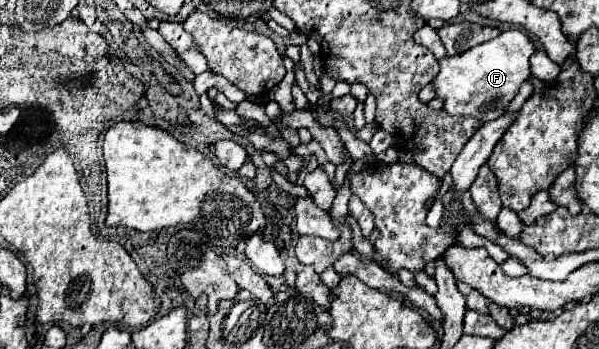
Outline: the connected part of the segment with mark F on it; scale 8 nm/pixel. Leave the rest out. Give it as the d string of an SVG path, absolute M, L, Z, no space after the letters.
M509 29L497 35L493 41L475 45L457 57L445 55L439 61L441 71L431 85L435 87L437 97L443 99L443 109L449 115L469 115L481 123L493 121L505 113L509 101L519 93L521 83L531 75L529 57L533 51L535 45L525 33Z

